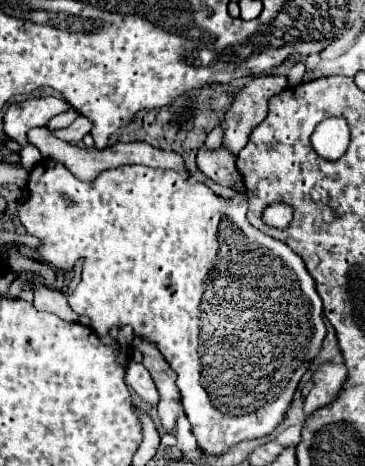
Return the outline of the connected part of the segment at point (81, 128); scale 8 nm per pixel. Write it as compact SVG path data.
M78 116L68 128L58 130L58 138L64 142L80 142L82 136L90 132L90 128L92 128L90 120L86 120L84 116Z

